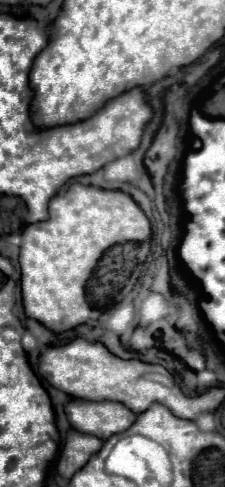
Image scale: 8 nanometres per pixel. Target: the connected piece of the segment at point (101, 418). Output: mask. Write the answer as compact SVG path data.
M72 400L66 406L66 414L78 432L108 440L108 436L126 432L134 422L136 414L120 402L90 402Z

